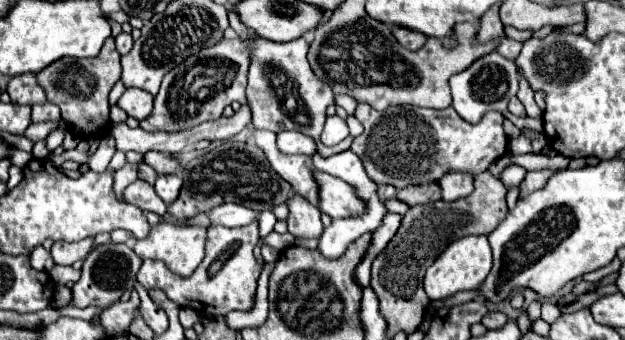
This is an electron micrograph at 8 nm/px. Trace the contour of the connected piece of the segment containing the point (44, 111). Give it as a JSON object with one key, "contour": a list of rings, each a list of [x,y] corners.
{"contour":[[[36,104],[32,106],[32,120],[38,124],[38,122],[60,122],[62,116],[60,116],[60,108],[56,108],[56,104]]]}

